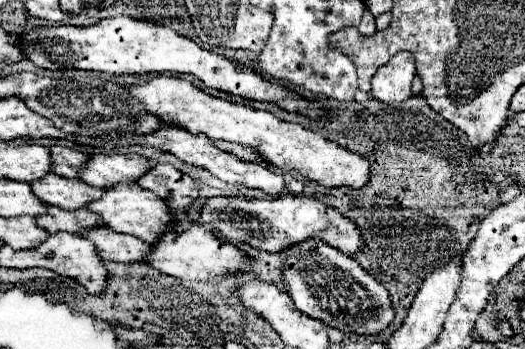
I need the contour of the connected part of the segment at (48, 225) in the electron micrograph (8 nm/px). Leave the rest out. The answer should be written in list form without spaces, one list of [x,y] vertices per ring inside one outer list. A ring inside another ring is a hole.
[[[54,205],[48,207],[46,213],[36,217],[36,225],[46,229],[48,233],[58,233],[58,231],[68,231],[68,233],[80,233],[86,227],[96,227],[102,225],[94,213],[88,209],[76,209],[76,211],[64,211]]]

